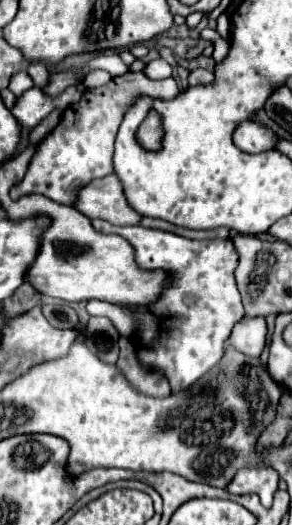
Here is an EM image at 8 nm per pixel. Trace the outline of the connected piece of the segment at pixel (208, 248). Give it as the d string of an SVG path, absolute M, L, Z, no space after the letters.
M94 219L92 223L94 229L102 233L116 233L128 239L138 253L140 267L164 267L170 271L170 291L166 287L162 299L150 307L134 307L138 311L138 335L134 345L140 361L148 369L164 371L172 391L190 387L222 359L228 329L232 329L244 313L234 281L234 269L238 265L234 241L230 237L192 241L168 231L146 229L142 225L116 227L104 219Z

